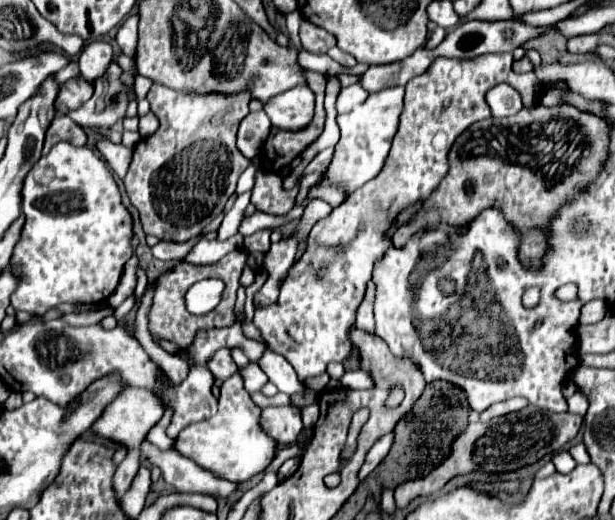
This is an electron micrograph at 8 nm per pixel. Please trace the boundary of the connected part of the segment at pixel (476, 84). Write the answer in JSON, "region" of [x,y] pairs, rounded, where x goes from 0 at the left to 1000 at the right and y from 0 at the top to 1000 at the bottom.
{"region":[[[831,100],[789,104],[753,115],[714,108],[714,115],[707,115],[691,142],[668,150],[668,158],[659,165],[659,208],[652,219],[652,238],[639,265],[639,281],[626,308],[623,327],[607,346],[600,346],[600,354],[577,365],[554,396],[541,400],[541,408],[532,419],[512,431],[499,458],[499,481],[473,512],[470,531],[457,550],[450,581],[444,581],[441,588],[415,588],[411,623],[424,638],[434,669],[457,681],[480,708],[489,738],[496,738],[496,731],[506,723],[528,719],[535,696],[558,700],[574,685],[577,665],[571,665],[567,635],[577,627],[577,596],[590,581],[597,542],[603,538],[610,508],[623,496],[623,485],[629,485],[629,477],[639,473],[636,438],[642,419],[649,415],[652,404],[672,392],[688,392],[701,377],[701,369],[714,362],[714,346],[720,346],[720,338],[727,338],[730,331],[727,300],[740,265],[750,262],[769,235],[798,227],[798,208],[792,204],[789,192],[792,177],[802,165],[821,158],[847,181],[854,204],[873,200],[880,158],[873,154],[870,138],[837,142],[833,119]]]}

